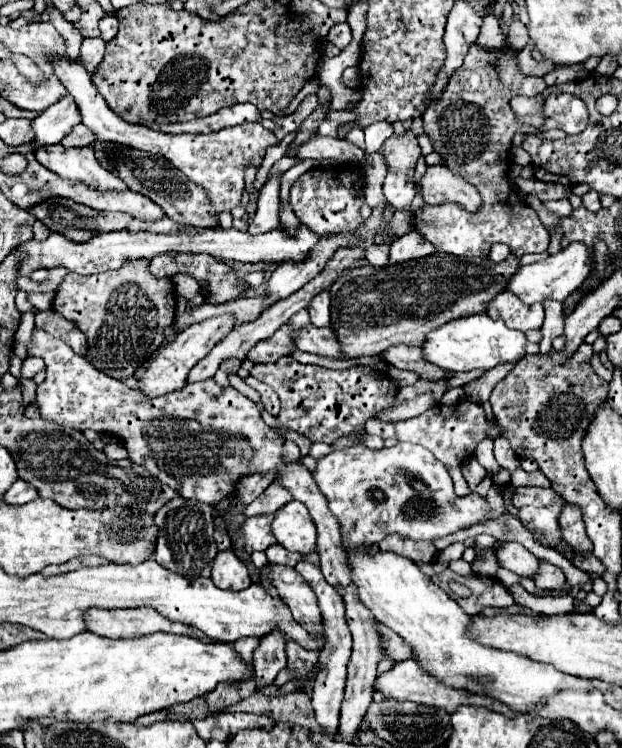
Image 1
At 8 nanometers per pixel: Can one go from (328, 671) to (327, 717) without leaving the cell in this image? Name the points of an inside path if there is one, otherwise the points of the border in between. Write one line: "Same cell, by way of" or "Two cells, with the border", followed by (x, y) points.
Same cell, by way of (331, 680), (326, 695)

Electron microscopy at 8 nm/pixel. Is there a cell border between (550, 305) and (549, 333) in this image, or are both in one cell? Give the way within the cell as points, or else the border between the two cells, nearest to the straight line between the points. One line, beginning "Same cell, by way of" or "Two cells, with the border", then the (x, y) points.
Same cell, by way of (551, 319)

